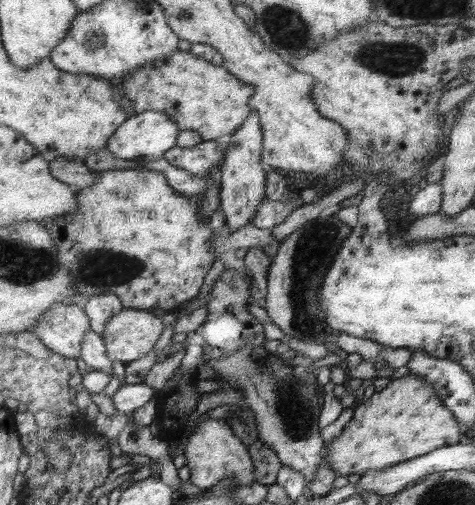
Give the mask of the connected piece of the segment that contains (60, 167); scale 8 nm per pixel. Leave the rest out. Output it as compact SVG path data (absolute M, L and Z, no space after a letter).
M55 158L49 162L49 166L52 176L72 186L74 191L80 191L92 185L98 177L97 171L90 170L82 161L74 159Z

